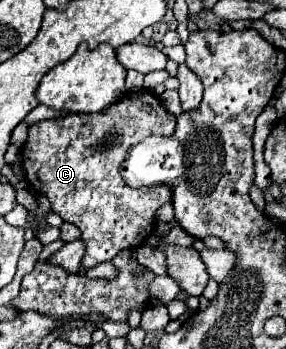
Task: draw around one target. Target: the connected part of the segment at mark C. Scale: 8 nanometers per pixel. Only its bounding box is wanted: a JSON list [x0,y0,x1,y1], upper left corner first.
[21,90,177,270]

